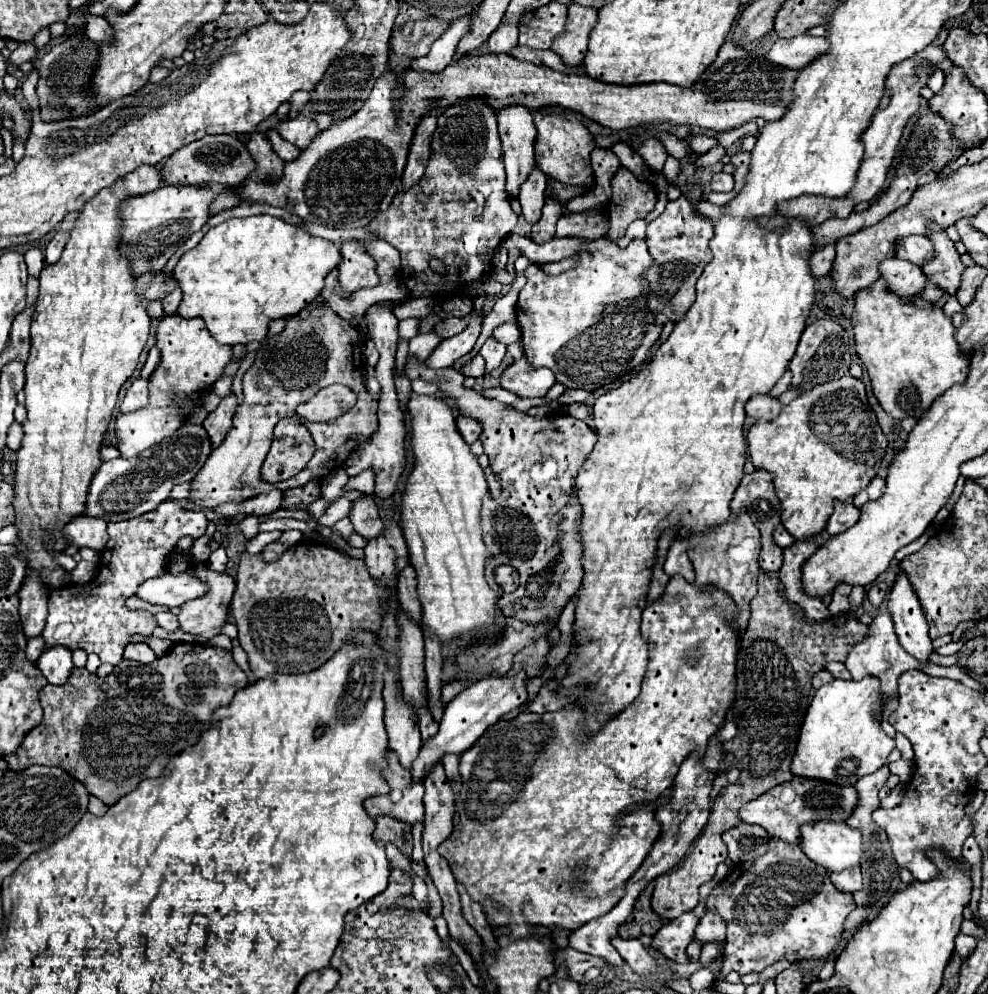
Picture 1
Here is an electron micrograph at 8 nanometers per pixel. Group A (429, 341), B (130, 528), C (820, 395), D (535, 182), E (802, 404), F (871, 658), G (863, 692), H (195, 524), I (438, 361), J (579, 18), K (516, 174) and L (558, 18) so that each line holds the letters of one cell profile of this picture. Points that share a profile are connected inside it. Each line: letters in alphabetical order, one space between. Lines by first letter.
A
B H
C E
D
F
G
I
J
K
L

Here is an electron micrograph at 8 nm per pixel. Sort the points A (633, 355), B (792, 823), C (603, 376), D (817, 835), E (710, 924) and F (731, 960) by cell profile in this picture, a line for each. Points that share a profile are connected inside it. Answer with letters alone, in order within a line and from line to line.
A C
B
D
E
F

